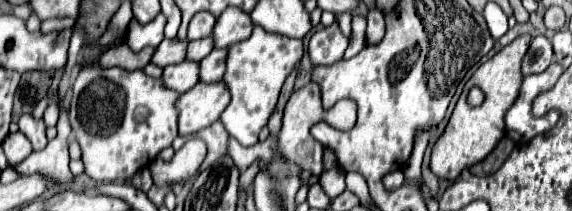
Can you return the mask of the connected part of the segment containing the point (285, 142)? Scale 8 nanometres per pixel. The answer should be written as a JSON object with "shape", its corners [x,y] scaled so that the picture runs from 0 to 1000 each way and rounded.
{"shape":[[[540,389],[537,408],[530,408],[526,427],[516,427],[502,483],[498,540],[495,540],[495,607],[488,626],[488,645],[481,654],[467,654],[463,673],[453,673],[453,720],[456,720],[456,758],[474,758],[477,730],[491,730],[502,758],[519,768],[530,806],[544,806],[547,825],[561,825],[565,777],[561,777],[561,739],[565,739],[565,692],[544,645],[544,597],[554,588],[558,569],[565,569],[568,521],[561,502],[561,417],[551,389]]]}

